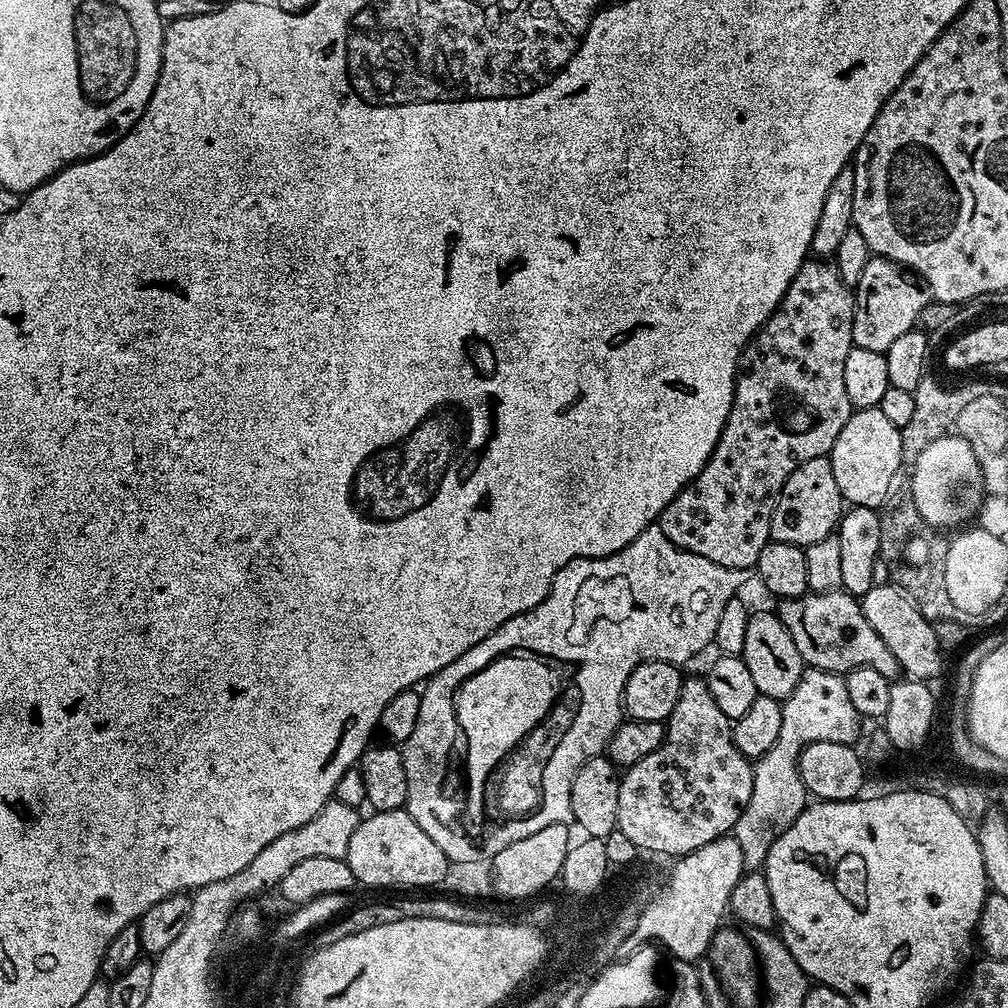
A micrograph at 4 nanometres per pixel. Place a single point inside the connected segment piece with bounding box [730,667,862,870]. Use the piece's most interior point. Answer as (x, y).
(819, 710)

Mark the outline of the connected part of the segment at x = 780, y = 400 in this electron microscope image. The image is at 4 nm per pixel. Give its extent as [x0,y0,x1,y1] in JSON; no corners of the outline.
[659,258,856,570]

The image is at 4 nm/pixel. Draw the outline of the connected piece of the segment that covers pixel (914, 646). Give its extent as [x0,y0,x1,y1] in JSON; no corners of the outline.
[860,582,946,682]

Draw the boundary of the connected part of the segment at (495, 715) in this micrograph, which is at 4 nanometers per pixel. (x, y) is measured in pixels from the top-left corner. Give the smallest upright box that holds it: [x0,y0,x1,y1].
[438,652,583,847]

